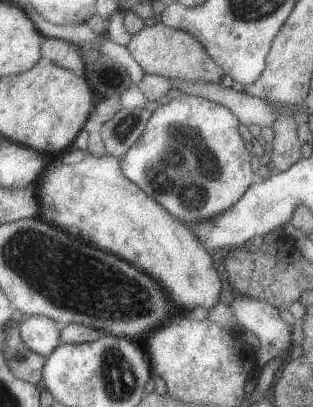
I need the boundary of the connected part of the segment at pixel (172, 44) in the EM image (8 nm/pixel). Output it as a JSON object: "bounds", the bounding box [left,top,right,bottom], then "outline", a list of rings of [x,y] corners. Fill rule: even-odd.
{"bounds":[128,20,225,84],"outline":[[[163,20],[146,26],[134,35],[128,46],[132,56],[145,70],[146,75],[163,75],[181,81],[205,81],[222,84],[225,71],[207,54],[207,47],[190,32],[167,26]]]}

